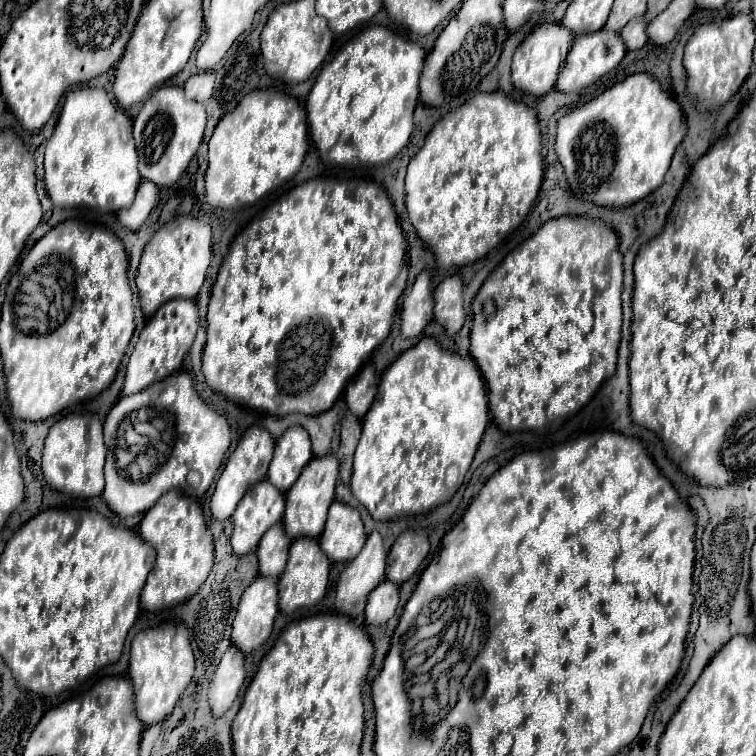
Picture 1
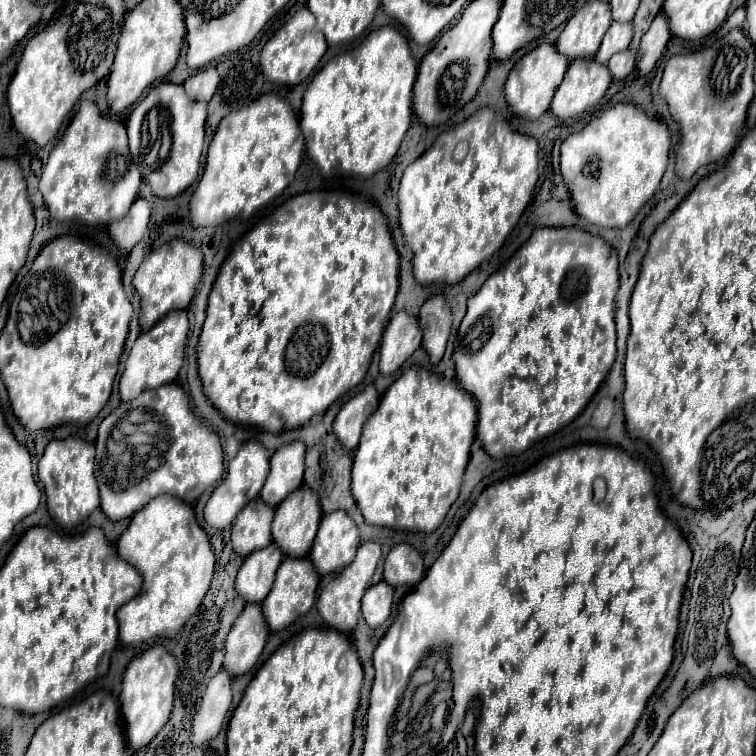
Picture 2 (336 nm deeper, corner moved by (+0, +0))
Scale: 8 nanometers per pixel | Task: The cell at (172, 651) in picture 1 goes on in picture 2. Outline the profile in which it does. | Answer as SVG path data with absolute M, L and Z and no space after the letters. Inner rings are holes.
M151 646L137 658L133 658L123 674L121 684L121 712L125 718L125 736L131 750L139 750L157 736L157 732L167 724L173 708L175 680L179 674L179 664L175 656L163 646Z

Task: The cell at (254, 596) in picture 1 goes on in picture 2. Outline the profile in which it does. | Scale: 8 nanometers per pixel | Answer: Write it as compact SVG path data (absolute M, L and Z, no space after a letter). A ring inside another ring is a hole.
M247 604L241 616L237 616L237 620L233 622L233 628L227 636L227 654L223 662L225 670L229 670L229 674L233 676L249 672L261 656L267 636L269 626L263 620L261 604Z

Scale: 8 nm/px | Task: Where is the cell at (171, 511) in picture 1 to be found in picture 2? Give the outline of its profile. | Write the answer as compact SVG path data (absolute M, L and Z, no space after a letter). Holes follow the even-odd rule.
M157 496L137 516L117 542L117 554L143 574L143 588L129 604L117 610L119 640L137 646L149 638L173 638L199 608L209 590L215 556L209 536L197 524L193 508L175 496Z

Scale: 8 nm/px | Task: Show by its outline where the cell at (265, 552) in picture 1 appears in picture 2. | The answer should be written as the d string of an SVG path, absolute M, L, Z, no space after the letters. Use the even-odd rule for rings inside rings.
M273 542L267 548L257 550L245 558L235 578L235 588L237 592L241 592L245 602L259 604L265 600L265 596L273 586L275 572L281 560L283 560L283 552Z

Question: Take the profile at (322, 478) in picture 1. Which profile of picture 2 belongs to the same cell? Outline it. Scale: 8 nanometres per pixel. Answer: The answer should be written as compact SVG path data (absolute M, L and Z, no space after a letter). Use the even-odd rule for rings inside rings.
M301 486L291 492L275 510L273 520L273 540L287 556L307 556L323 510L319 504L319 494L309 486Z

